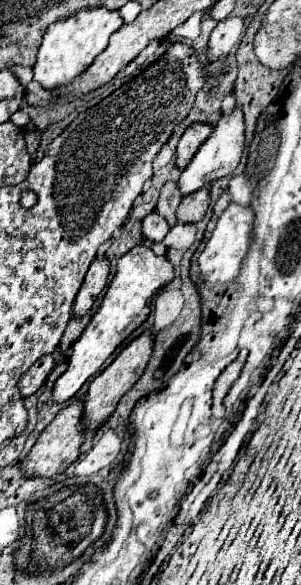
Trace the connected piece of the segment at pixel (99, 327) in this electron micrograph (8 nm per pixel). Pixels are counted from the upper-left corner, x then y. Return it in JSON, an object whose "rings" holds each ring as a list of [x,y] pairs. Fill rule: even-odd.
{"rings":[[[137,245],[117,261],[115,277],[109,283],[99,309],[93,313],[93,317],[91,317],[89,325],[85,327],[85,331],[81,333],[81,337],[73,343],[71,355],[67,361],[67,369],[53,385],[51,395],[57,403],[65,403],[67,399],[71,399],[81,389],[81,385],[93,373],[97,373],[101,369],[105,359],[121,345],[121,341],[125,337],[129,337],[147,319],[147,315],[151,311],[153,297],[171,279],[173,279],[171,263],[165,257],[155,255],[155,251],[149,245]]]}

